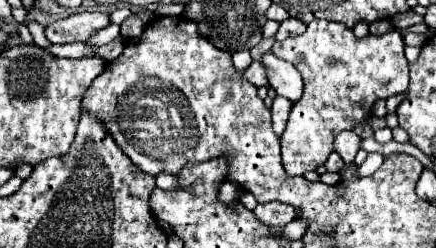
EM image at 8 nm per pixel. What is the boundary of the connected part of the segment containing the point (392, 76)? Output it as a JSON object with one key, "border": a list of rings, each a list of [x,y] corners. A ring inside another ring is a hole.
{"border":[[[314,19],[312,23],[308,23],[306,33],[276,41],[272,45],[272,53],[296,65],[304,79],[304,95],[294,103],[286,131],[280,137],[282,165],[290,177],[316,171],[320,165],[326,163],[328,155],[334,151],[334,137],[338,133],[354,129],[354,125],[368,121],[372,117],[372,105],[378,99],[388,99],[408,89],[408,61],[404,57],[404,41],[400,31],[390,31],[384,35],[366,35],[358,39],[354,37],[352,29],[346,29],[344,23]]]}

